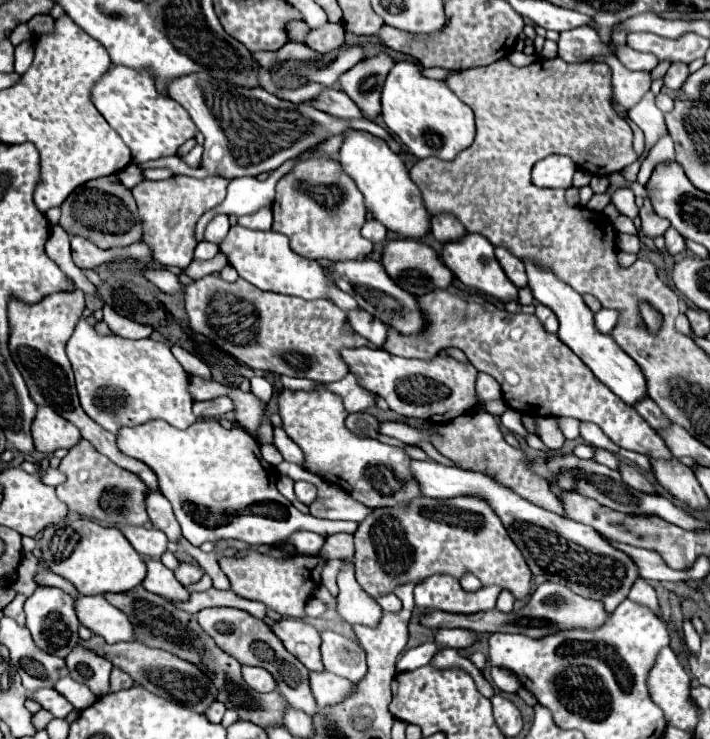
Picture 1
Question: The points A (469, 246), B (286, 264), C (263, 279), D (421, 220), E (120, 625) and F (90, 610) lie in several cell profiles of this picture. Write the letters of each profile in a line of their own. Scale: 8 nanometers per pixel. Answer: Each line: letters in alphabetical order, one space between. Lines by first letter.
A
B C
D
E F

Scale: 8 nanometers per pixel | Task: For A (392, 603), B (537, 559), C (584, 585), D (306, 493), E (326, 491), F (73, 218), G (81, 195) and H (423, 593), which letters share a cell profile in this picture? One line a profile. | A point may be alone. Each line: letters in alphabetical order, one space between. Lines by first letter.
A
B C
D
E
F G
H

